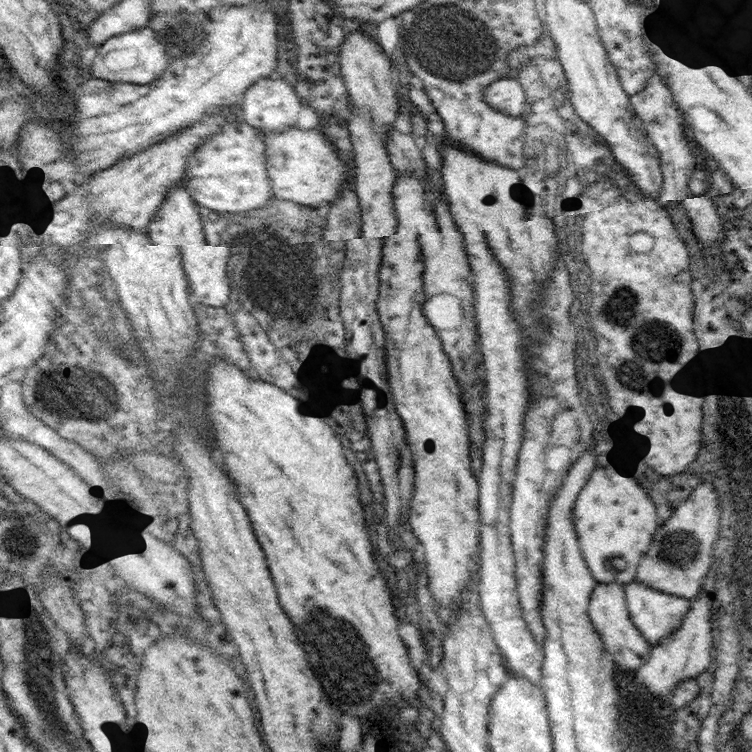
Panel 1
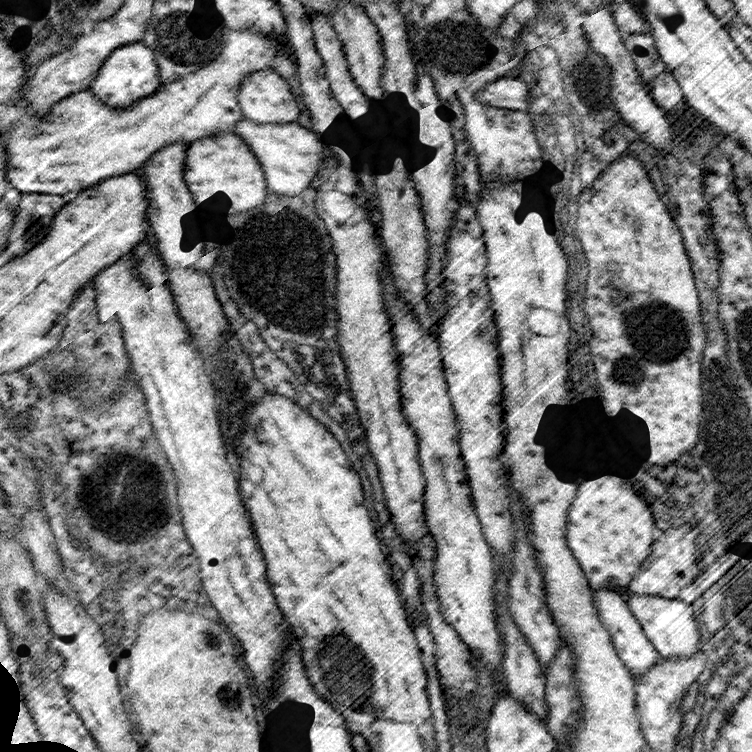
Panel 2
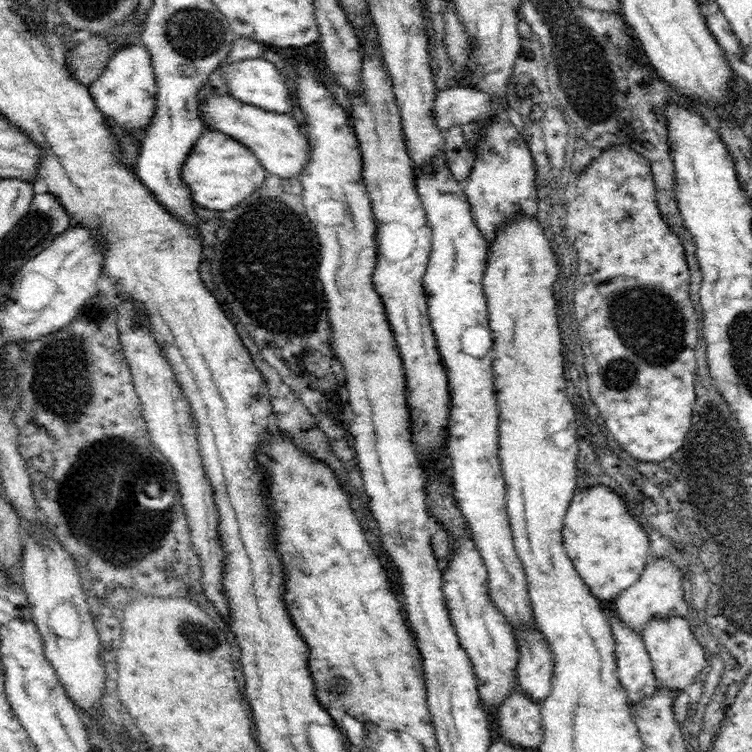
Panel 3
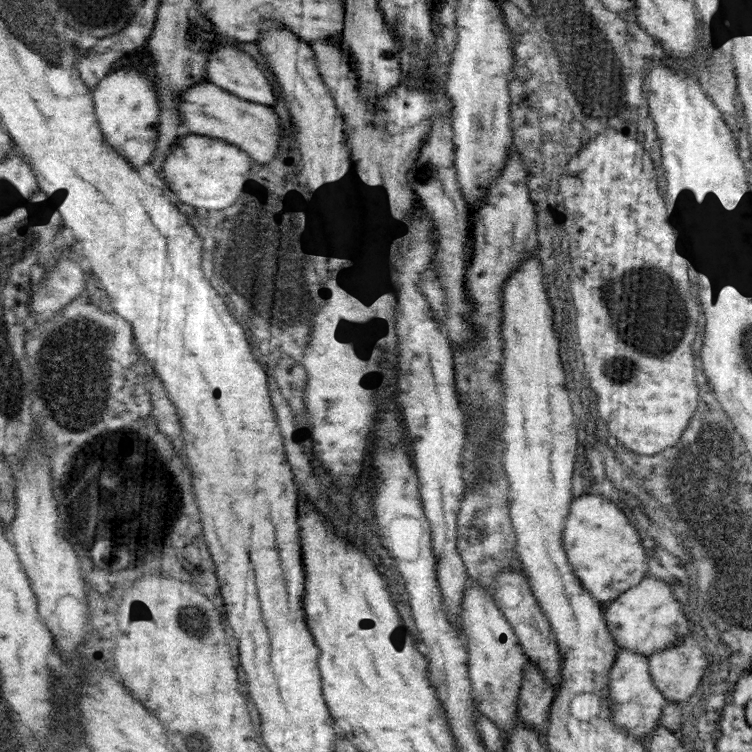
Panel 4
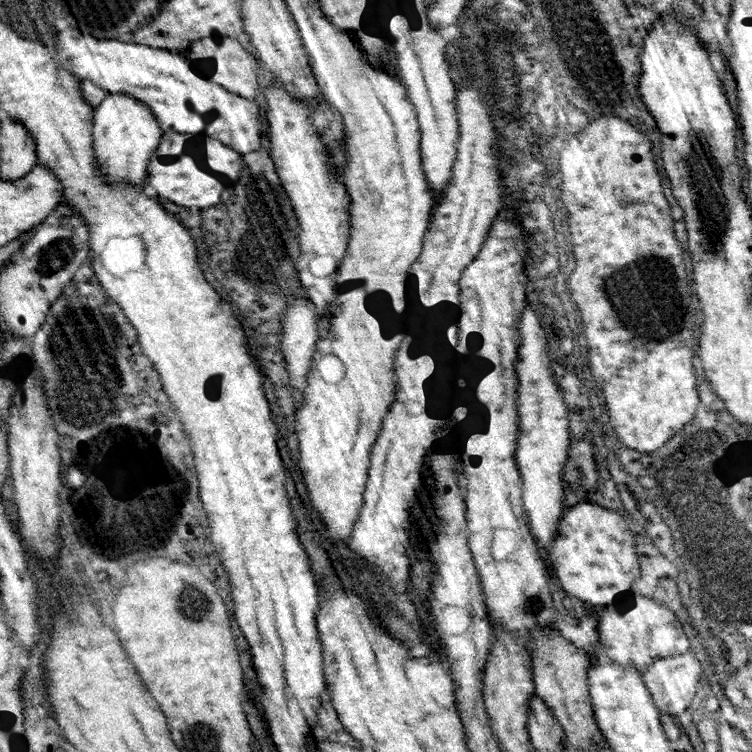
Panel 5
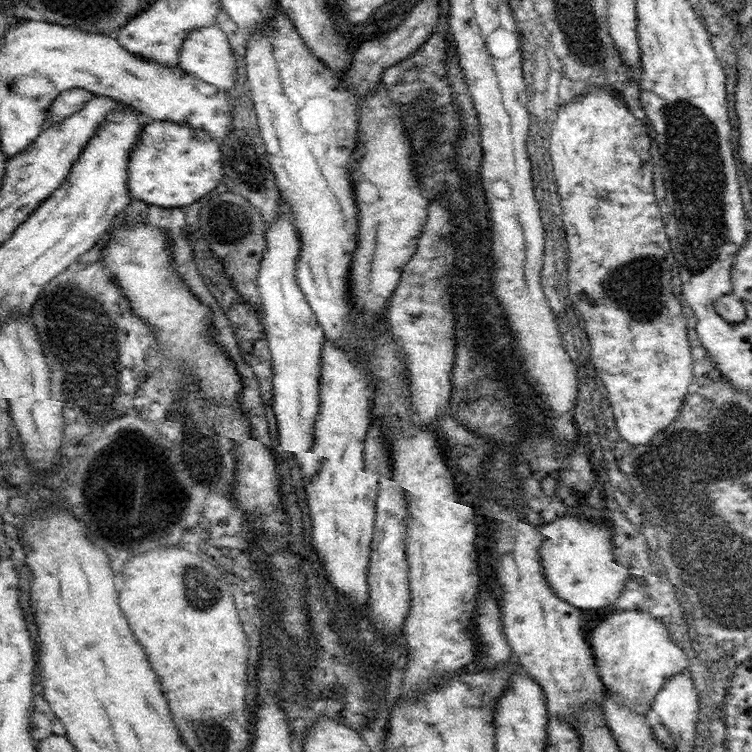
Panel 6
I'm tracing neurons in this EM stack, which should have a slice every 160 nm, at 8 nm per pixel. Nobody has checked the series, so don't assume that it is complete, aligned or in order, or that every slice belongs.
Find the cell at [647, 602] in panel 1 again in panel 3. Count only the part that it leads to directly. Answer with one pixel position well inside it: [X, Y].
[677, 658]

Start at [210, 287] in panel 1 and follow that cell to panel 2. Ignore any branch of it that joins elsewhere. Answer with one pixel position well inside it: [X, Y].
[173, 217]

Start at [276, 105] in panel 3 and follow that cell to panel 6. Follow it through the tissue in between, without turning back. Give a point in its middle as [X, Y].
[206, 54]

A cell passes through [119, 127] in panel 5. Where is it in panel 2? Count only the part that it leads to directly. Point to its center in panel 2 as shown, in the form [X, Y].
[131, 73]

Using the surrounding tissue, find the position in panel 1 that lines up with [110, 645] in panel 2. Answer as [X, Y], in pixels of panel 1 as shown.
[114, 649]

